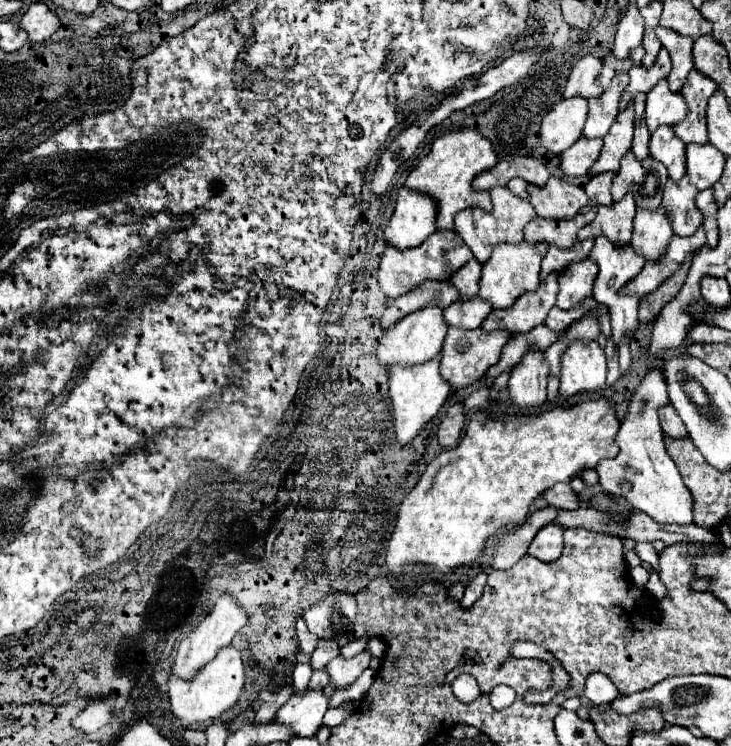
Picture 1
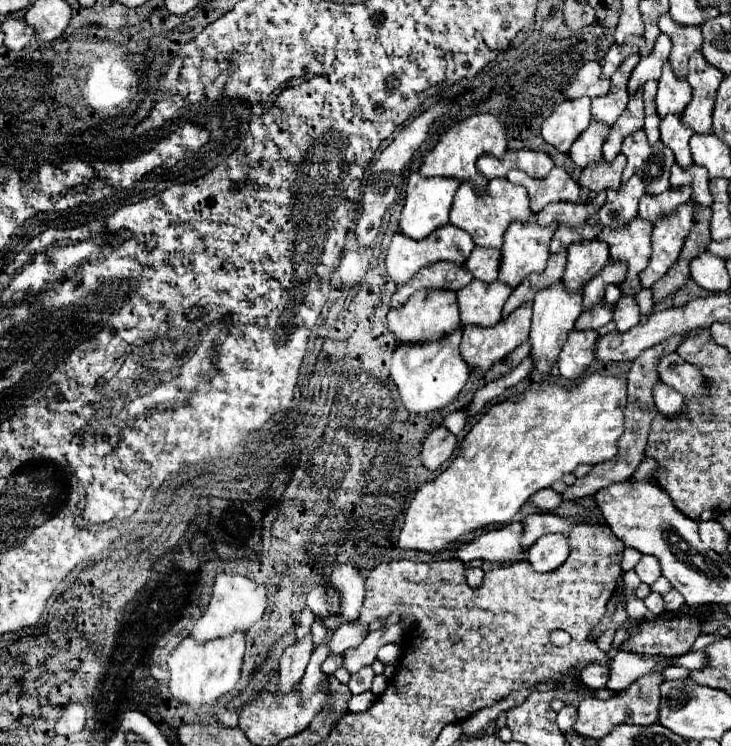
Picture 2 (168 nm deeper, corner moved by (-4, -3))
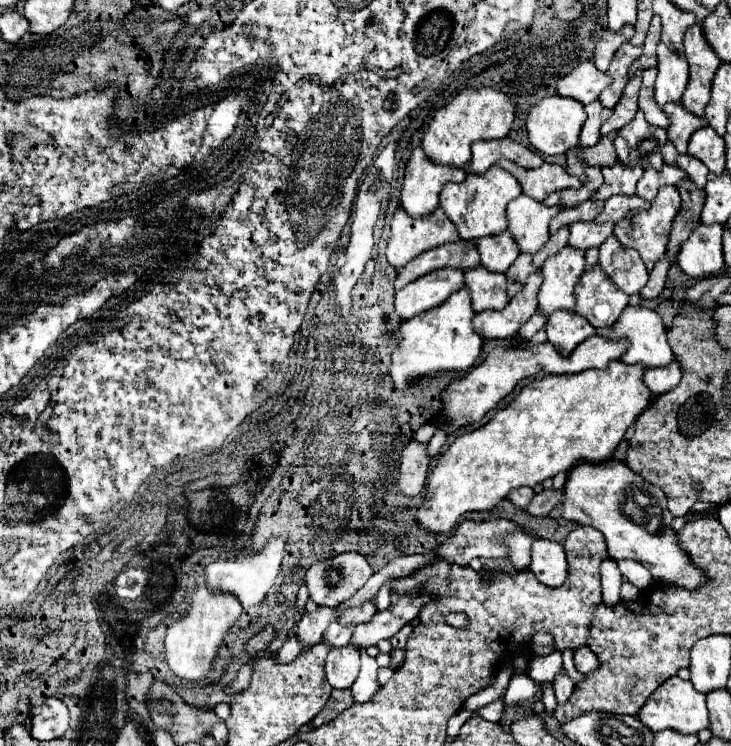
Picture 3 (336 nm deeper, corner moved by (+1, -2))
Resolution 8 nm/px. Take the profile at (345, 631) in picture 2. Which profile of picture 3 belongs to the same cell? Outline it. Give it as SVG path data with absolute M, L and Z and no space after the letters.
M374 601L364 603L362 607L350 609L348 613L344 613L344 617L340 617L340 625L342 627L356 627L356 625L364 625L374 617L376 609L374 609Z

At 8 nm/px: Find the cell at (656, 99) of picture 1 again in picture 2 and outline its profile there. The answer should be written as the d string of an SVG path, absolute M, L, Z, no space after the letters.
M669 62L663 68L657 90L657 112L661 118L667 114L681 114L685 106L691 102L691 86L685 78L677 78Z

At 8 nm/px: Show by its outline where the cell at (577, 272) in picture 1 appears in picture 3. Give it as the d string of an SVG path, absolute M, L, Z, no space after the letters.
M580 221L576 225L570 225L570 239L568 245L572 249L588 251L592 247L600 247L610 235L612 235L612 225L608 223L594 223L594 221Z

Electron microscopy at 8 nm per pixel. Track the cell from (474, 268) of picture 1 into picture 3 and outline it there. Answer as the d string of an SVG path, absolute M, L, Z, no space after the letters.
M508 231L500 233L500 237L482 237L476 241L476 249L480 253L480 265L492 273L506 273L518 257L516 245L512 245Z

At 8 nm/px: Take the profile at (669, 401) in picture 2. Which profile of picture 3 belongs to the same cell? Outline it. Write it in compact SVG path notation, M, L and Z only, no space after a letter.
M674 361L674 365L668 365L666 369L648 369L644 373L644 385L650 389L652 397L658 397L674 389L680 383L680 377L682 377L680 365Z

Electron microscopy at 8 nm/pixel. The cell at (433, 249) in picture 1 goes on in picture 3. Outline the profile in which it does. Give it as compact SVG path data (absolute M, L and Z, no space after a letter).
M398 207L396 213L394 213L394 219L390 223L390 227L392 227L392 235L390 235L390 241L388 241L388 247L386 247L386 259L396 269L404 267L406 263L412 261L412 257L418 257L420 253L424 253L428 249L434 249L434 247L440 247L440 245L446 245L446 243L460 241L460 235L458 235L456 227L444 215L442 209L436 209L436 213L432 213L432 217L412 219L412 217L404 215L402 209Z

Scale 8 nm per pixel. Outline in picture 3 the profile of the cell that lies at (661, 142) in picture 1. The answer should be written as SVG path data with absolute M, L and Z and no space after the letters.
M680 103L678 105L664 105L664 113L670 119L670 125L666 129L668 139L674 143L676 151L680 155L686 153L686 145L690 141L690 135L700 129L706 127L708 121L704 121L704 117L696 117L692 113L688 113Z

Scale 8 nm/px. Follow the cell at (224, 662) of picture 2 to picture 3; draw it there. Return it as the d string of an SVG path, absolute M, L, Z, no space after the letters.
M200 573L188 615L184 619L176 621L174 625L170 625L168 633L166 633L164 651L166 651L166 663L168 663L170 671L176 677L180 677L184 681L192 681L192 683L208 679L214 669L218 651L226 643L226 637L228 637L230 629L234 627L236 619L240 617L240 613L242 613L242 607L236 601L236 597L232 597L228 593L222 593L222 595L210 593L206 589L204 575Z

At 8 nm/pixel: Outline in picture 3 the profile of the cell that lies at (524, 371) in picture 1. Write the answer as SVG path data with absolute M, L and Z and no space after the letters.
M564 247L542 265L542 285L538 293L538 313L550 317L554 311L574 311L574 287L584 273L584 253Z

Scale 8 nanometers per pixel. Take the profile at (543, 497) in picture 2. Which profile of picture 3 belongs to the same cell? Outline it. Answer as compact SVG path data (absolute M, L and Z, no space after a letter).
M520 487L520 489L514 489L514 491L508 495L508 499L510 499L510 501L518 507L518 509L526 509L526 507L530 505L532 497L534 497L534 491L532 491L530 487Z

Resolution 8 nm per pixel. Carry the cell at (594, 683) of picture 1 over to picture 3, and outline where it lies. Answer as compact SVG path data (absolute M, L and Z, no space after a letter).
M580 647L574 651L574 663L580 673L594 673L600 667L598 657L592 653L590 647Z

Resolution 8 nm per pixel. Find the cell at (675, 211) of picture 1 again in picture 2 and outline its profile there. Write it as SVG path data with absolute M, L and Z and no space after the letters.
M673 164L671 166L671 186L679 188L685 184L693 188L693 196L691 196L693 202L697 202L701 206L713 204L713 196L709 192L709 174L703 166L693 164L689 170L681 170L681 166Z

